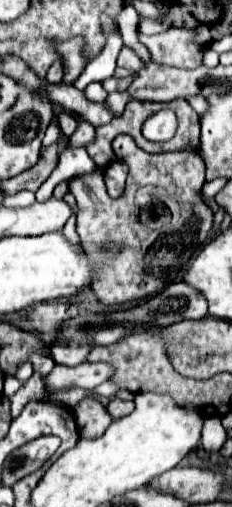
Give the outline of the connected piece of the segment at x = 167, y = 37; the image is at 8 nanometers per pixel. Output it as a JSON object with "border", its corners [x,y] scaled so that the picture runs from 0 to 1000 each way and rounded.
{"border":[[[737,55],[728,63],[625,71],[599,67],[599,83],[616,83],[642,99],[642,110],[668,126],[711,130],[780,130],[780,134],[841,134],[866,126],[875,95],[832,87],[832,63]]]}

